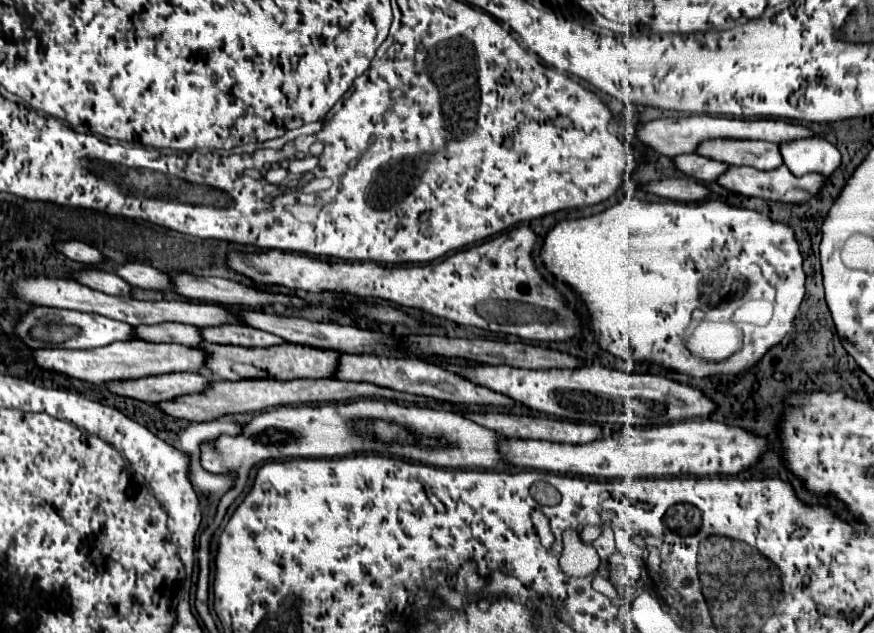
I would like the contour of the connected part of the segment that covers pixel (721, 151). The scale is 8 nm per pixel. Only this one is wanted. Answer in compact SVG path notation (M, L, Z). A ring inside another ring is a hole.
M706 140L700 142L696 154L730 166L752 166L756 170L772 170L782 166L778 144L760 140Z

